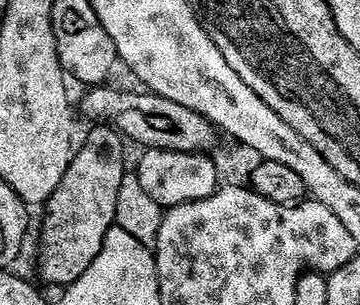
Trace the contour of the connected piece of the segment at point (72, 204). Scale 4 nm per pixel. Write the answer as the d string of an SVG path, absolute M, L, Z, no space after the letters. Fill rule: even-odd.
M99 124L86 137L86 142L77 146L75 155L70 160L68 171L64 171L64 179L60 179L60 187L50 196L44 206L46 218L42 221L42 242L38 245L38 273L50 285L65 287L76 283L92 263L96 263L96 255L104 247L104 235L116 224L116 198L120 196L120 183L128 175L126 169L127 142L117 129Z

